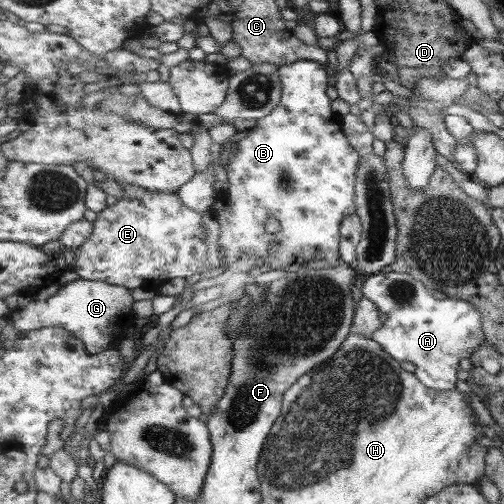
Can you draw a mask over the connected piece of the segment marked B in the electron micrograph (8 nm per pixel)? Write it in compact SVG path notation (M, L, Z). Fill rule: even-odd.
M298 60L281 66L281 104L269 116L256 121L247 136L236 142L236 152L226 167L229 187L227 191L219 191L217 204L212 209L220 225L218 244L225 252L224 270L245 254L266 259L269 263L260 263L261 269L273 270L291 270L311 260L323 260L328 267L342 259L341 224L357 213L355 197L362 156L351 146L343 130L343 118L337 118L331 108L333 98L327 96L327 91L333 89L334 76L329 69L329 64L314 60ZM269 218L277 220L282 227L275 234L267 234L265 230Z

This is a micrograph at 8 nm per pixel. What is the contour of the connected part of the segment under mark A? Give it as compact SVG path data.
M389 272L385 274L375 274L367 278L362 289L353 286L353 300L355 300L355 311L362 297L373 301L381 312L388 315L387 319L381 324L381 328L369 336L372 340L378 341L383 350L399 362L411 362L417 370L414 373L419 377L423 384L428 388L448 391L457 386L458 374L461 368L461 360L471 359L475 351L481 348L483 343L487 343L486 330L482 312L471 302L461 299L445 297L444 299L435 298L431 294L431 289L427 288L422 281L417 280L411 274L401 272Z

